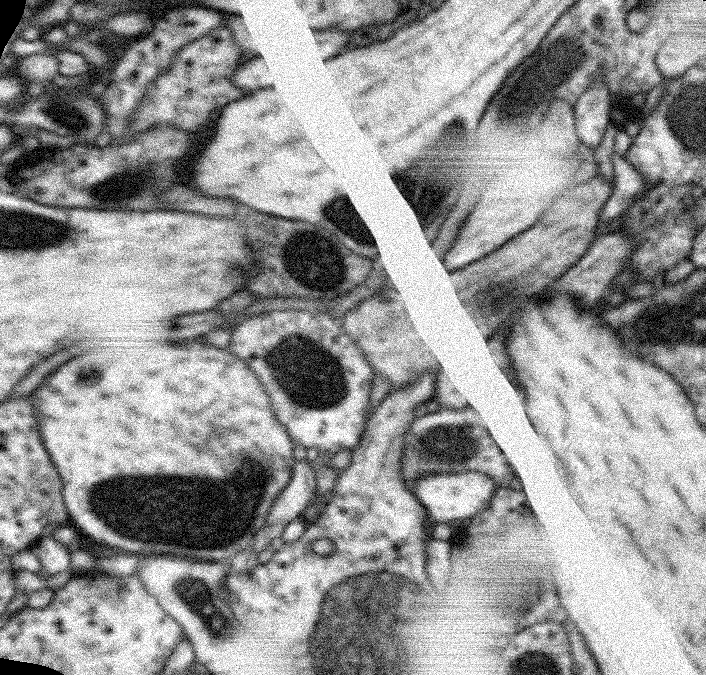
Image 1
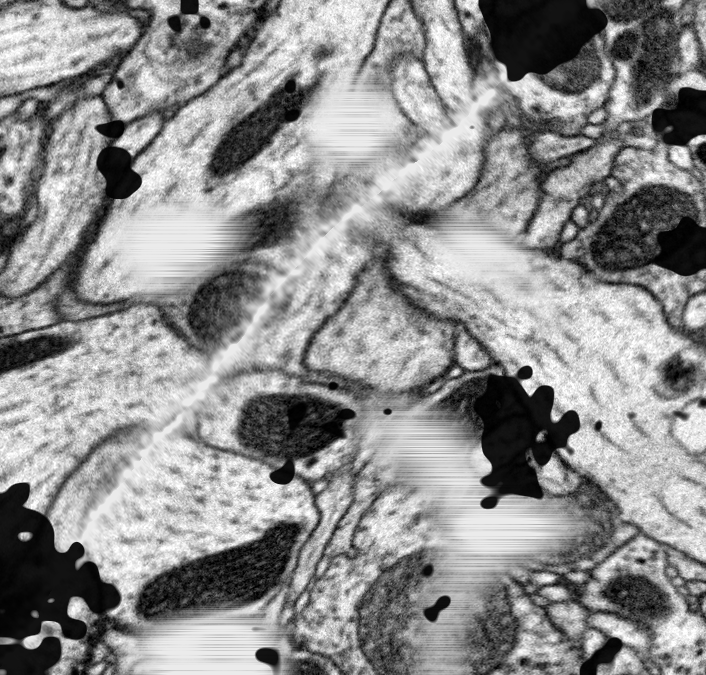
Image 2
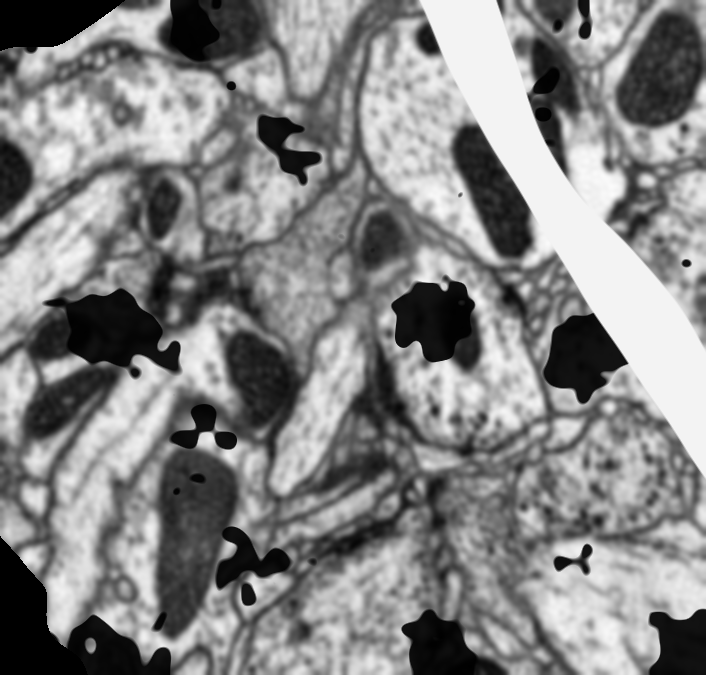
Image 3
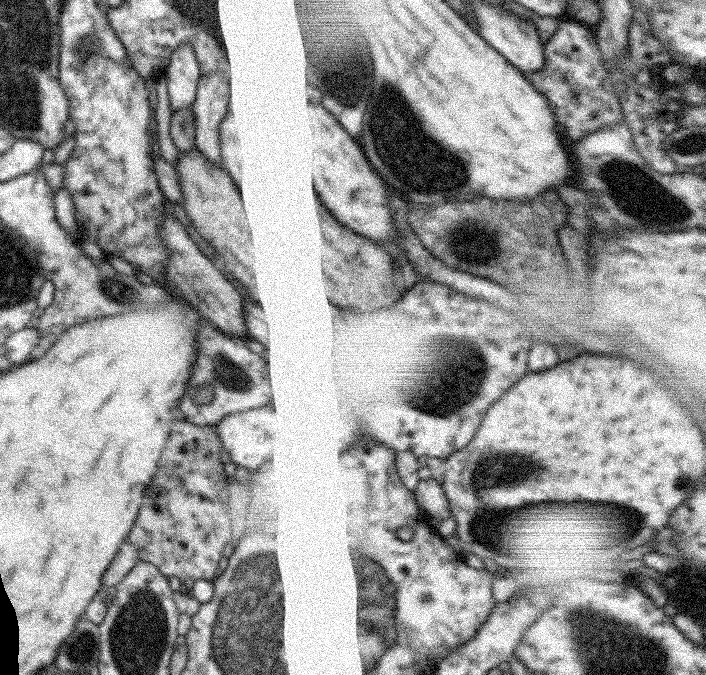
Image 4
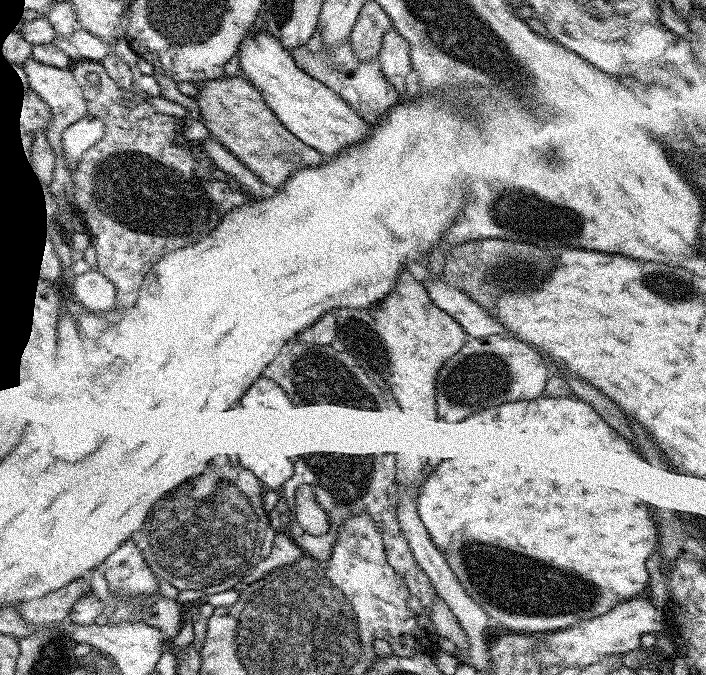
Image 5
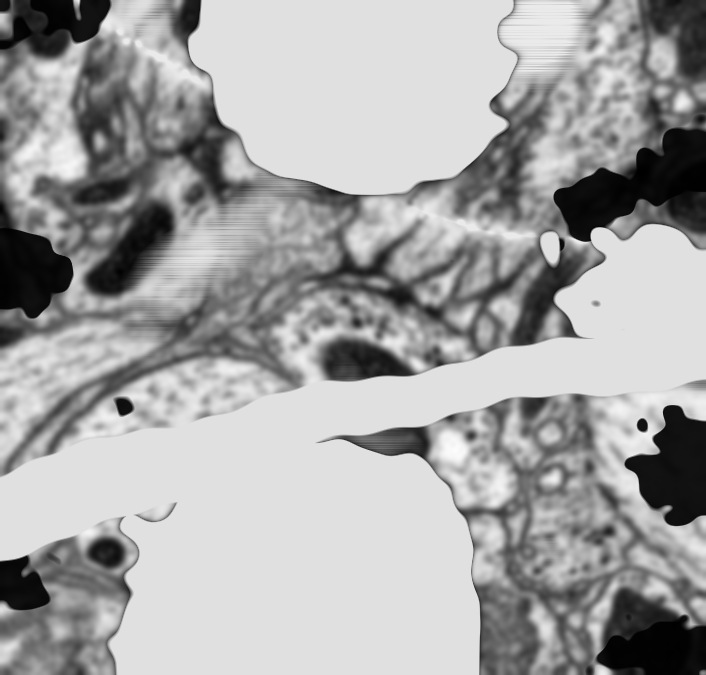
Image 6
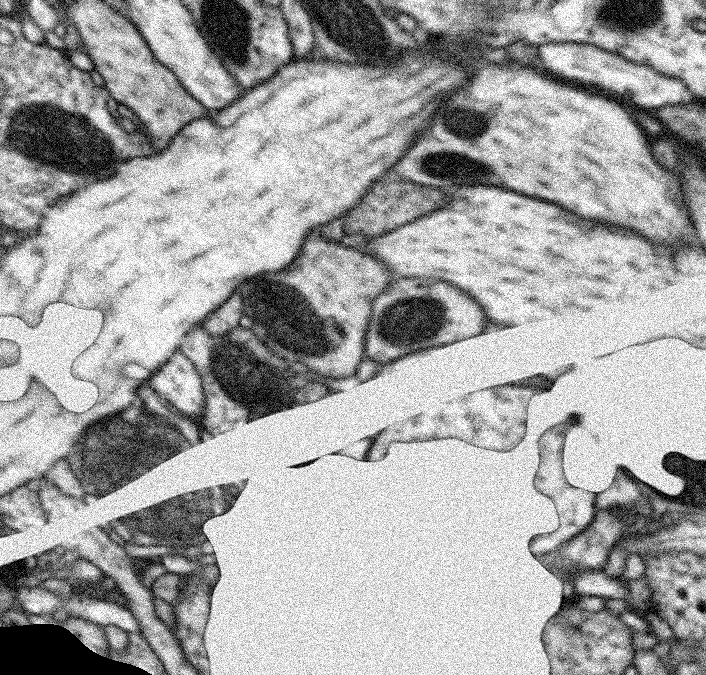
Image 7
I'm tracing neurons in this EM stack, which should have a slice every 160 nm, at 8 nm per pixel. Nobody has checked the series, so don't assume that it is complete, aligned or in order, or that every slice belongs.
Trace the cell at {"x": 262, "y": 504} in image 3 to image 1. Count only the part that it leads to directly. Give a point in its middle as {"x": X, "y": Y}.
{"x": 591, "y": 36}

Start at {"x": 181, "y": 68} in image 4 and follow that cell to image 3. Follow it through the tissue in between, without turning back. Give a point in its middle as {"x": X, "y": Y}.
{"x": 262, "y": 588}

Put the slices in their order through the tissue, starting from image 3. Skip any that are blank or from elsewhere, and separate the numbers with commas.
3, 6, 4, 1, 2, 5, 7

